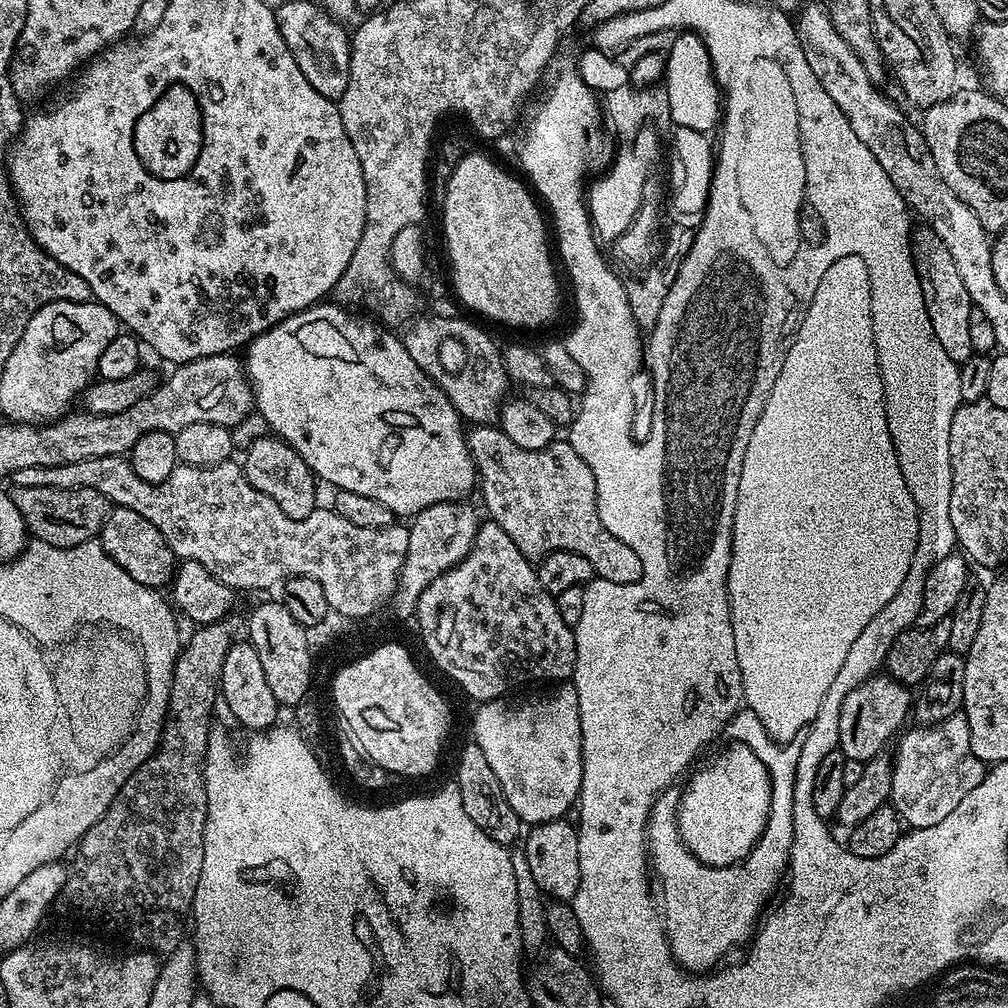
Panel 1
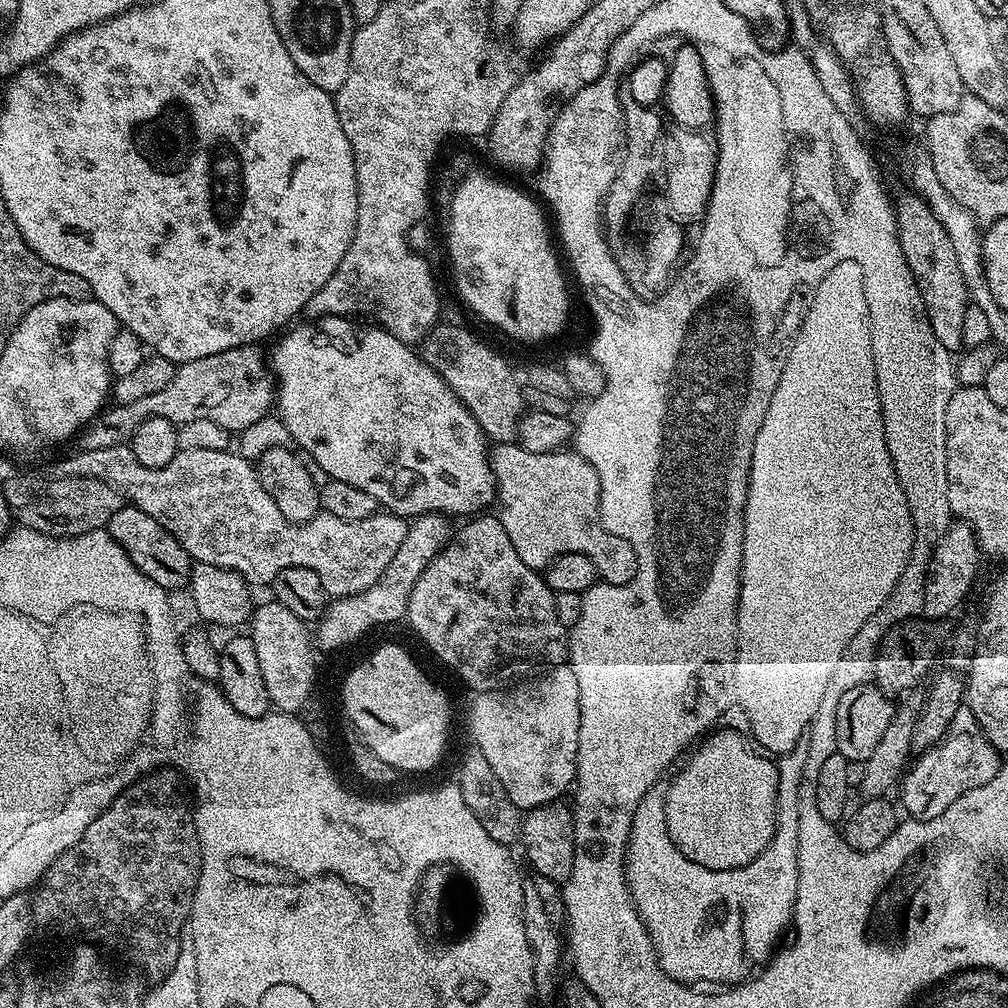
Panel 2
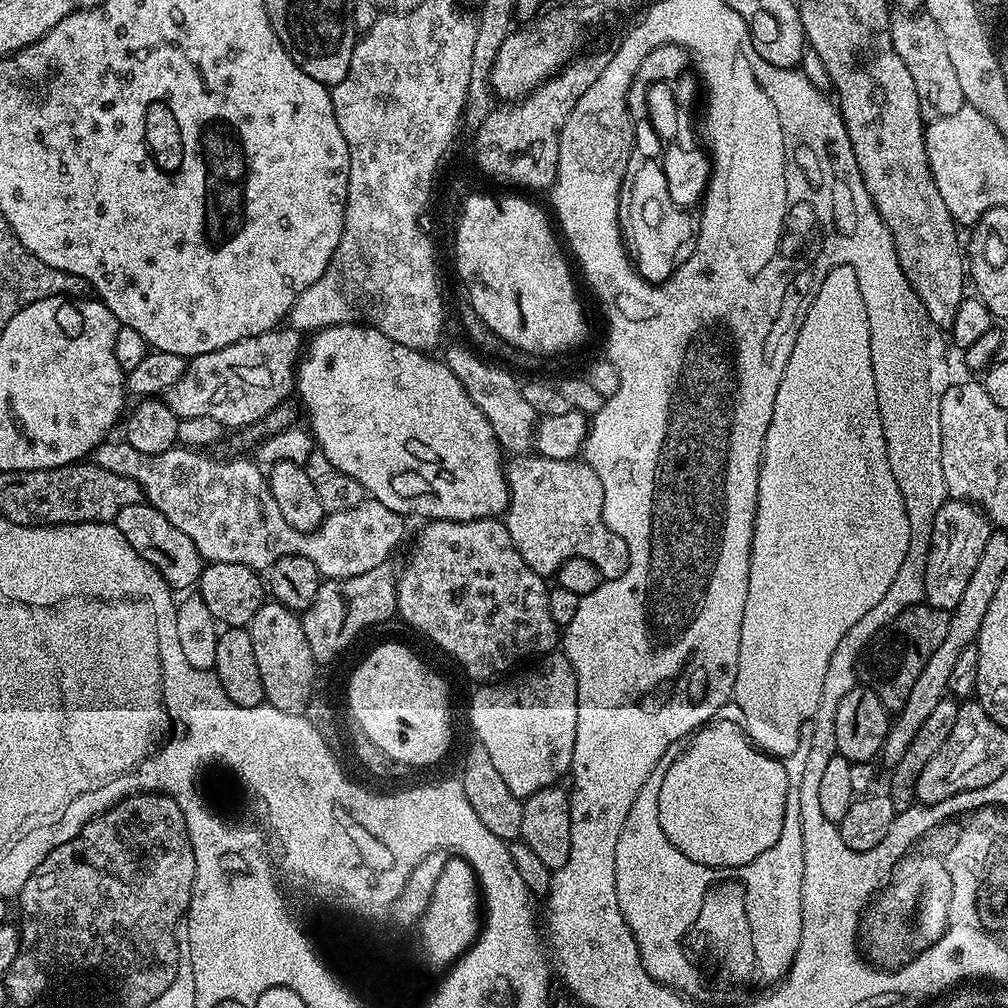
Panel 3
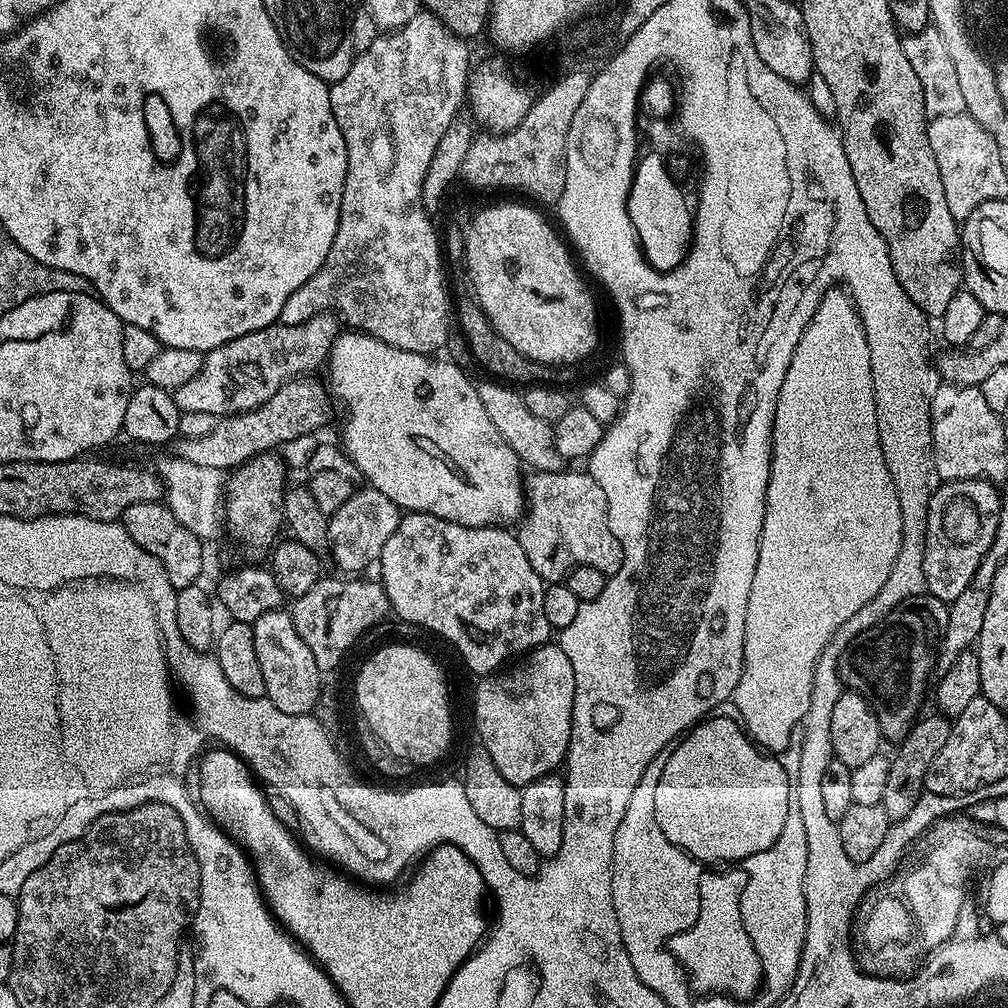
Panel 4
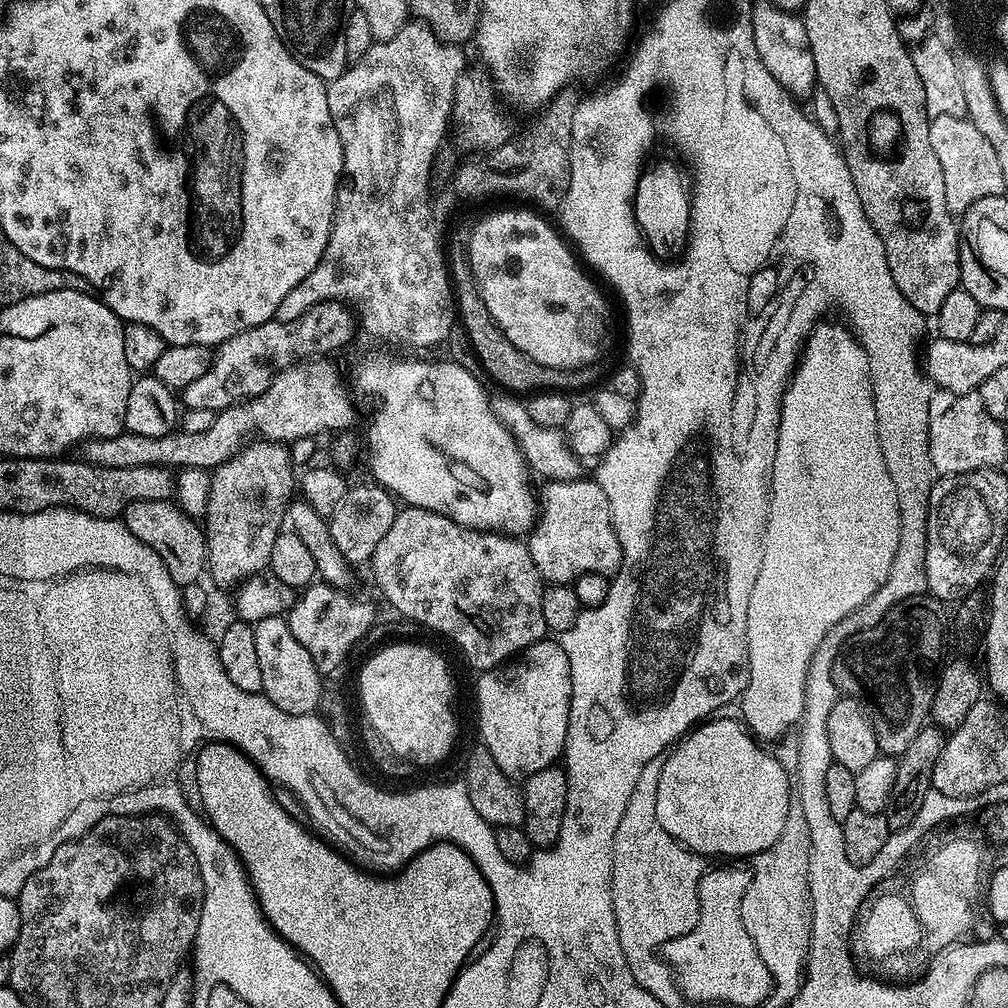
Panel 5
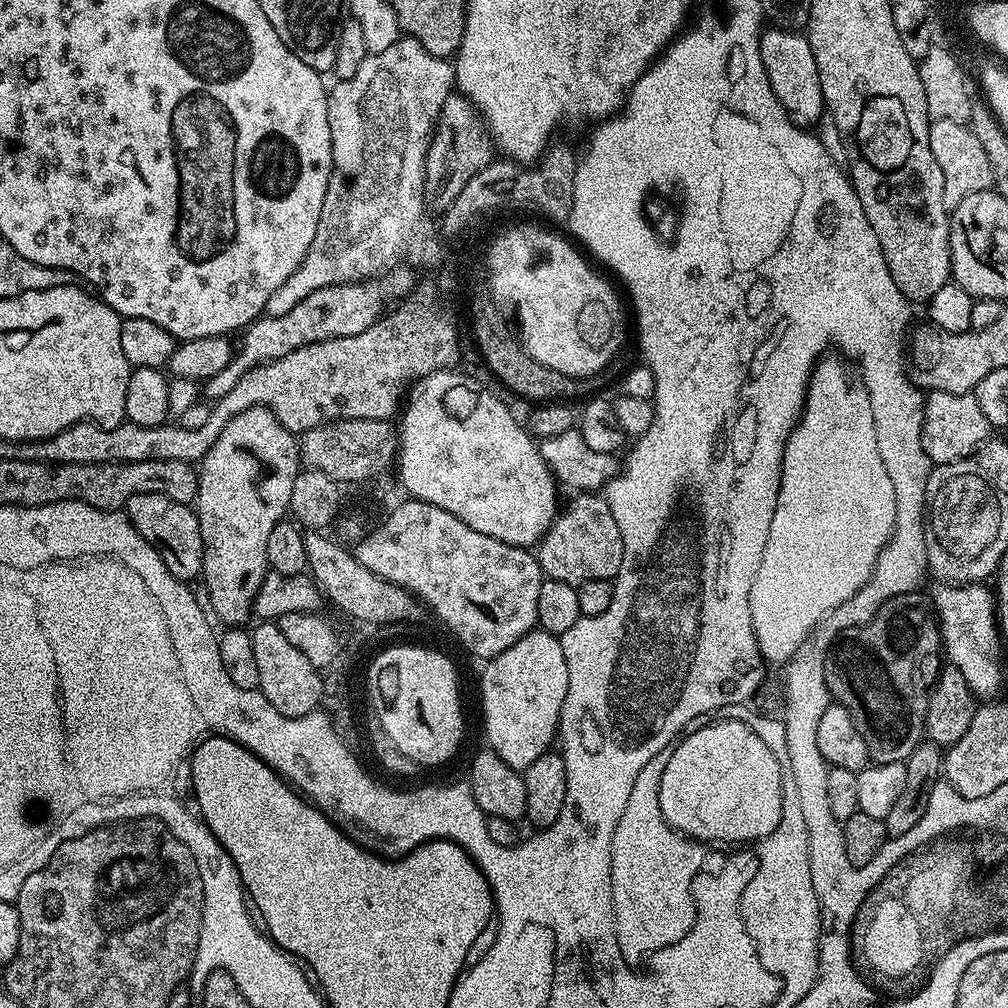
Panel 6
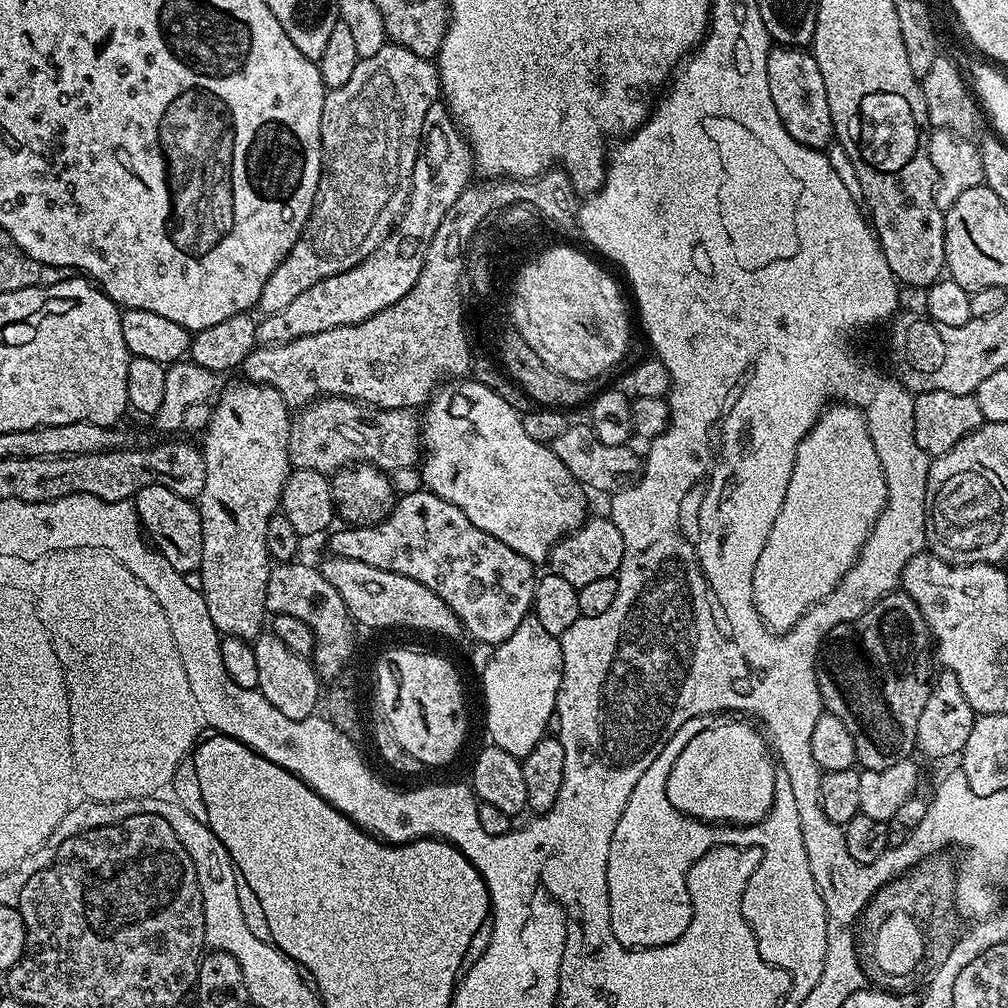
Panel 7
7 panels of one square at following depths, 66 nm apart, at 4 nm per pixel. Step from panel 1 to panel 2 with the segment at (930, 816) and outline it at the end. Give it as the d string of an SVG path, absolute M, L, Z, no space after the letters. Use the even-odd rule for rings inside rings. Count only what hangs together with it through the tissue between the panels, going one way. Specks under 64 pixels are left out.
M966 706L954 714L954 722L950 722L950 730L946 730L940 743L921 751L919 755L911 761L898 788L907 815L914 820L938 818L938 814L962 798L962 794L990 782L990 778L998 774L1002 763L1001 753L984 736L974 714Z

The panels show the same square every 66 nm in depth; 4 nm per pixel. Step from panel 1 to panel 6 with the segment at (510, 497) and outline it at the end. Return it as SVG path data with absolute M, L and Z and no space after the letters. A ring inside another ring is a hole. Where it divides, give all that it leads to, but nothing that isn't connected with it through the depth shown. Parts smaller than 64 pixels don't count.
M576 494L568 505L563 505L556 521L539 542L534 555L540 570L549 580L577 586L591 580L615 581L622 566L622 534L607 499L600 494Z

